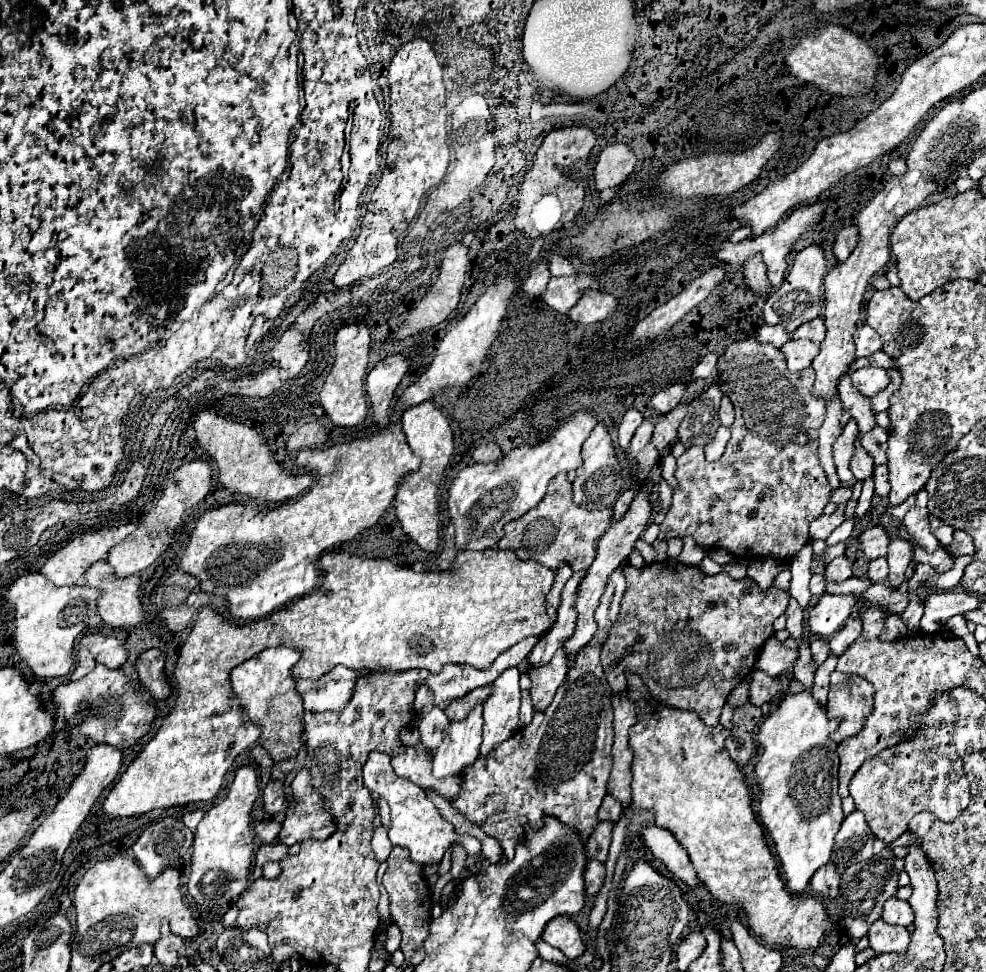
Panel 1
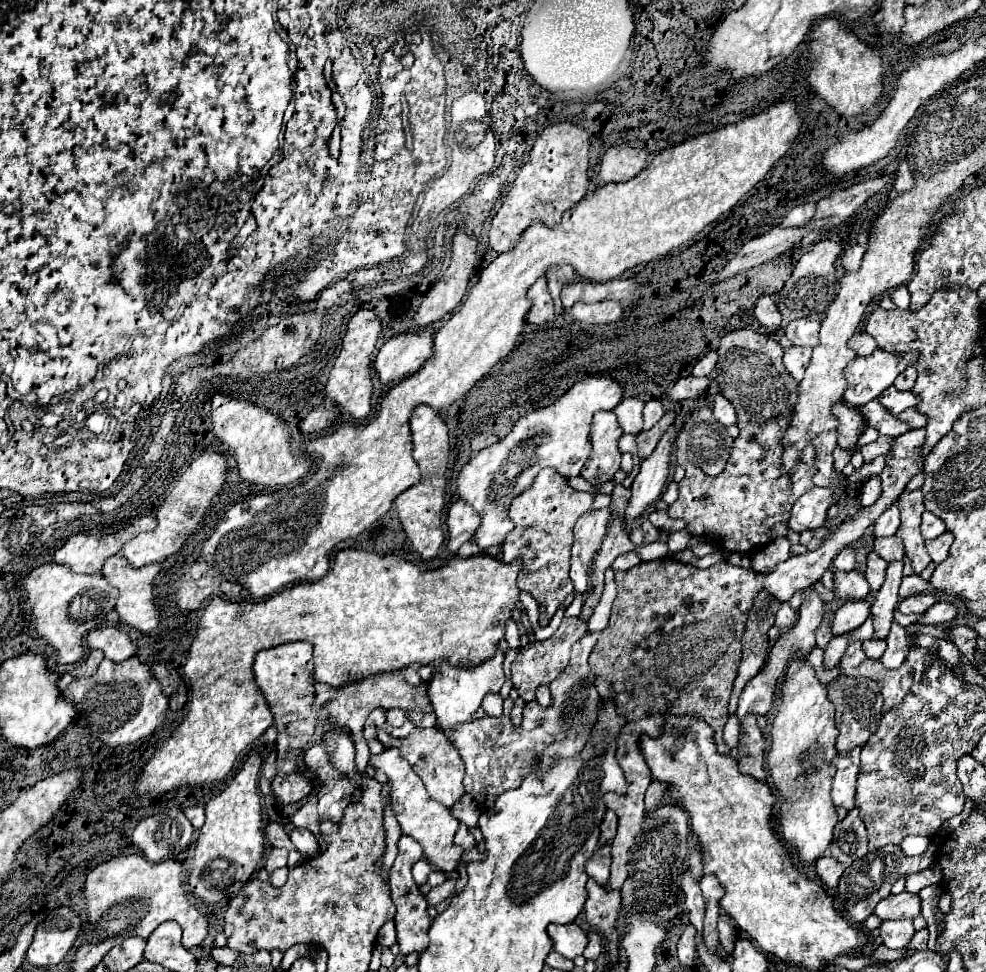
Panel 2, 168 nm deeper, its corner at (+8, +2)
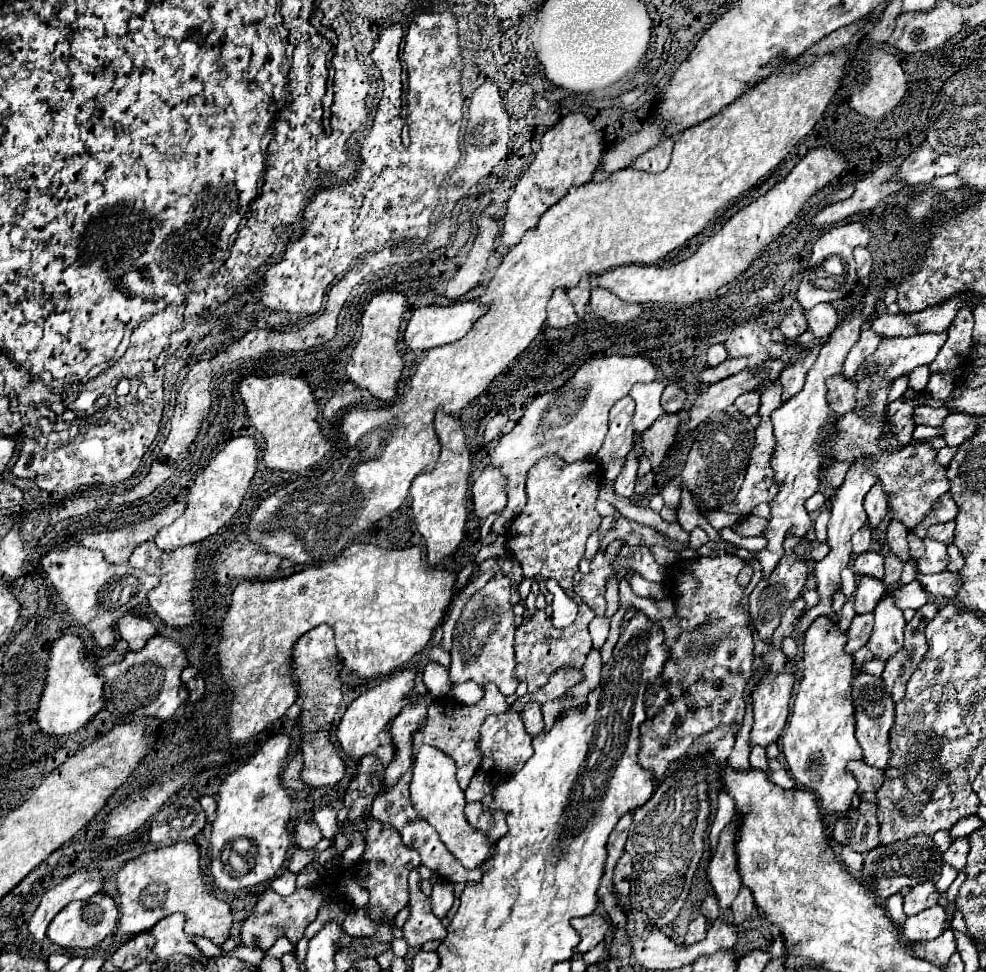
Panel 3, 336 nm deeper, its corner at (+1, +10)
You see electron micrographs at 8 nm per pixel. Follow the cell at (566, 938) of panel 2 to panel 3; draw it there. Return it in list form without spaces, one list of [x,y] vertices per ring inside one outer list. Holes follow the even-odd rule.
[[[585,916],[585,918],[577,918],[575,928],[581,936],[581,942],[577,944],[575,952],[585,954],[589,950],[593,950],[599,942],[603,942],[605,932],[607,932],[607,922],[603,916]]]

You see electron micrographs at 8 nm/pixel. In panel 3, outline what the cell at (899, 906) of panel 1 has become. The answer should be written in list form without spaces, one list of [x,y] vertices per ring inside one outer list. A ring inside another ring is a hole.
[[[923,882],[915,888],[911,888],[909,896],[905,896],[905,914],[915,916],[923,912],[929,906],[935,906],[939,900],[939,892],[935,888],[935,882]]]

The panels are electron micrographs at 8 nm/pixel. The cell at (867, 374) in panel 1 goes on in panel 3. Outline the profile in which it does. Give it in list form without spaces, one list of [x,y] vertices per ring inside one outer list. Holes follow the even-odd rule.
[[[947,332],[921,334],[913,338],[883,338],[879,342],[879,348],[859,366],[855,382],[869,374],[875,374],[875,370],[885,370],[887,378],[891,380],[909,374],[917,366],[931,364],[945,342]]]

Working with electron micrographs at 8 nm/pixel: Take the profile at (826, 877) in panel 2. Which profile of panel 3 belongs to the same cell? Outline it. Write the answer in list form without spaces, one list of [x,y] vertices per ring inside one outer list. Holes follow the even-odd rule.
[[[843,848],[843,850],[841,850],[841,860],[843,860],[843,864],[845,864],[851,872],[861,870],[861,866],[863,866],[863,854],[853,852],[850,848]]]

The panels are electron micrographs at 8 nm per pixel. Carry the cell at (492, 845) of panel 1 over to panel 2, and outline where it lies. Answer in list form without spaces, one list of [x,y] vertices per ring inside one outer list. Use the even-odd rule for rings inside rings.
[[[466,794],[456,806],[450,808],[450,814],[456,816],[456,818],[458,818],[462,824],[466,824],[468,828],[474,828],[474,826],[478,826],[478,818],[480,818],[482,810],[476,808],[474,802],[470,802],[470,796]]]

